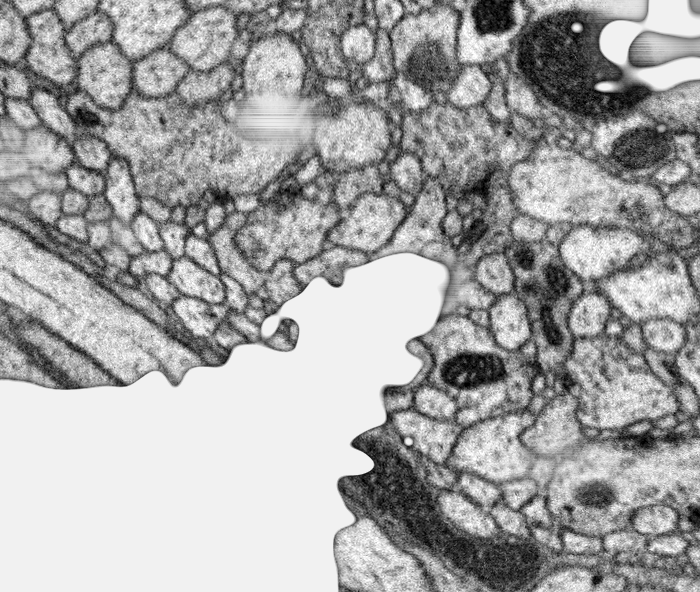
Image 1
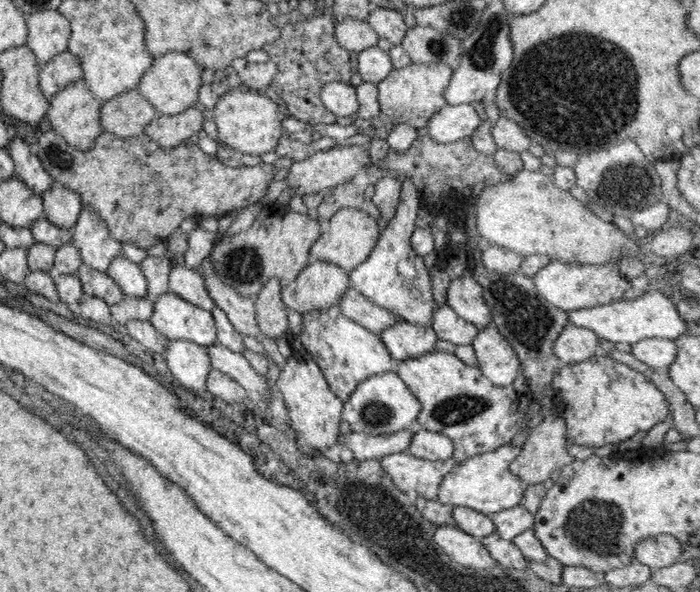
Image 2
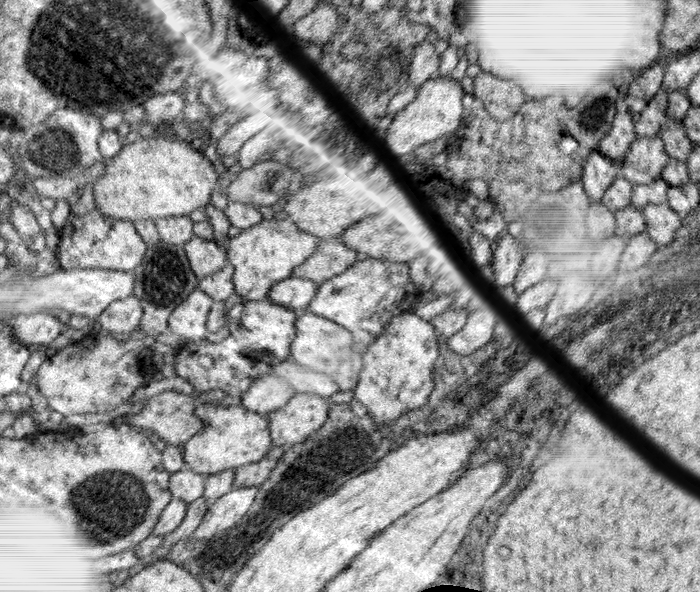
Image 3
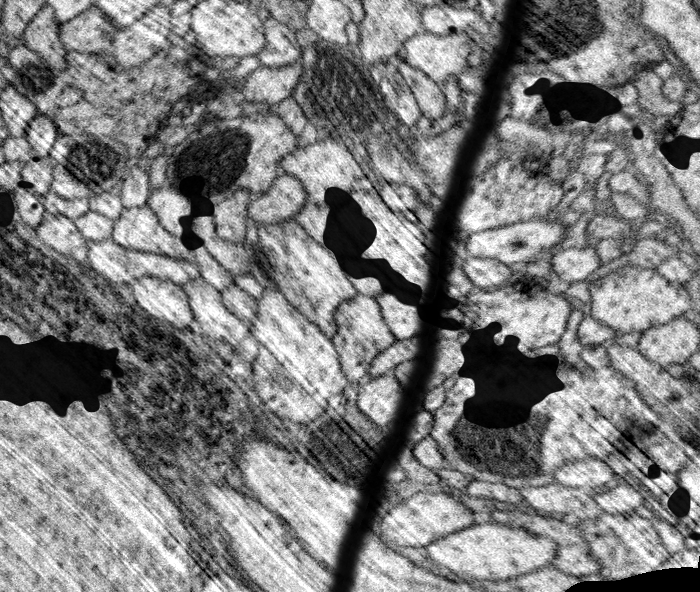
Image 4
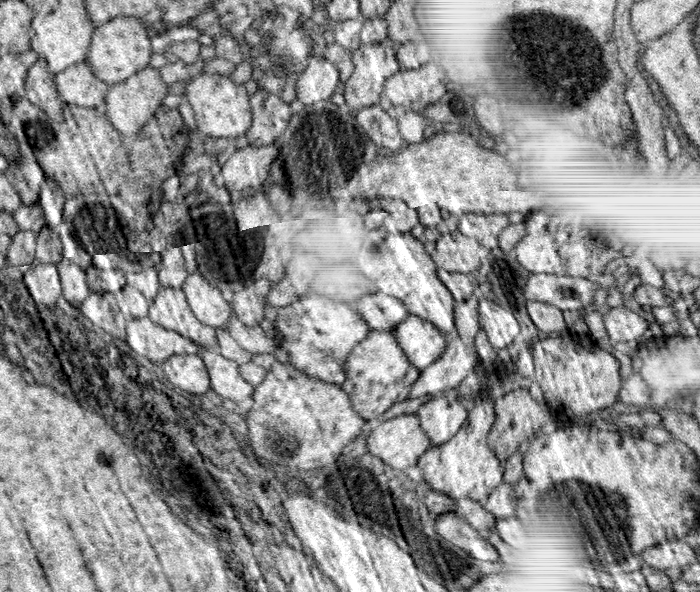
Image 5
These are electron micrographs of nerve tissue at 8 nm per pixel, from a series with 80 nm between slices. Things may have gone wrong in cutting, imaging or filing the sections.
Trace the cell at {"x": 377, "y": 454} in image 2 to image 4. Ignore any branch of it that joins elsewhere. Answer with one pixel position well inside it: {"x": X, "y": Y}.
{"x": 405, "y": 350}

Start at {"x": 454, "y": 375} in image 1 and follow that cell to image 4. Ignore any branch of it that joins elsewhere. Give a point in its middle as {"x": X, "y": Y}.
{"x": 410, "y": 315}

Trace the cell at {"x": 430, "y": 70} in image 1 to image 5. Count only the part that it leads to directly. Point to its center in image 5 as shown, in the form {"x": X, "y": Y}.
{"x": 373, "y": 64}

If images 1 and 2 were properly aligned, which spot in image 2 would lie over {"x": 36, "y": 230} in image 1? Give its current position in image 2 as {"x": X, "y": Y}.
{"x": 3, "y": 284}

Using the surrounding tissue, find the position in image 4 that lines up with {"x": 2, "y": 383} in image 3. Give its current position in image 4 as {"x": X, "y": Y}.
{"x": 611, "y": 310}

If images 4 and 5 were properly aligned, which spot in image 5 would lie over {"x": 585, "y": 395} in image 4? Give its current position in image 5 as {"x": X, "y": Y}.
{"x": 655, "y": 466}

